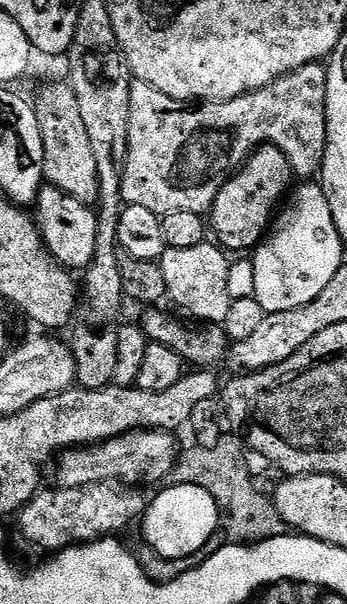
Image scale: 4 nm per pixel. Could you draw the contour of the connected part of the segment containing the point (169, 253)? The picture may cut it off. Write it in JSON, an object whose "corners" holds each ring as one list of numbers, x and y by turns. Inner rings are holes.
{"corners":[[204,243,197,247,167,248,158,262,161,275,165,275,166,300,172,301,177,308,184,309,188,313,186,314,188,318,196,317,196,319,191,318,196,322,210,323,215,327,222,326,229,315,229,307,232,303,229,295,231,261,228,254,218,244]]}

